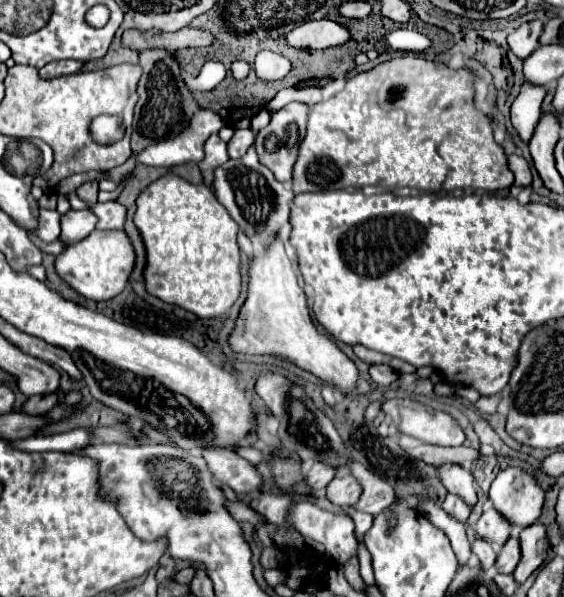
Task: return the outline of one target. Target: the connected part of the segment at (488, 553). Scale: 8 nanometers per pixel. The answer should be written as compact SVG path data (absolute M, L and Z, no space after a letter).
M476 538L476 542L474 542L474 552L476 552L476 556L478 556L478 560L480 560L480 566L482 566L484 570L490 568L490 566L496 562L496 552L494 552L492 544L488 544L486 540Z

